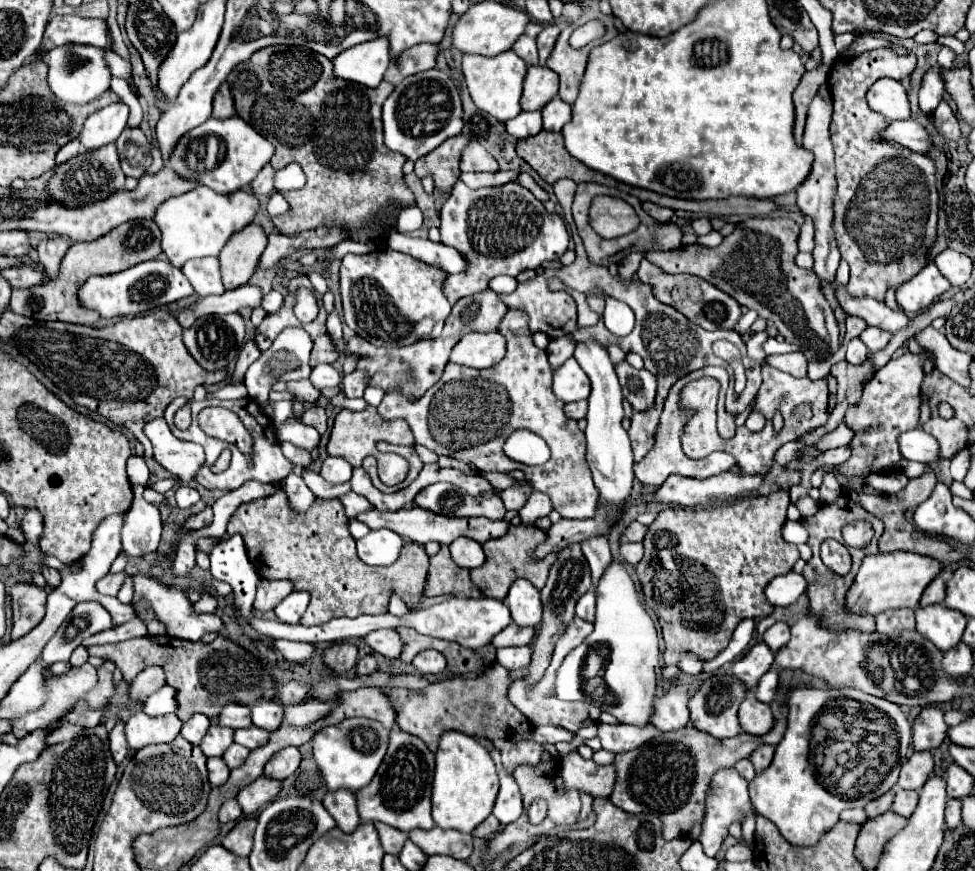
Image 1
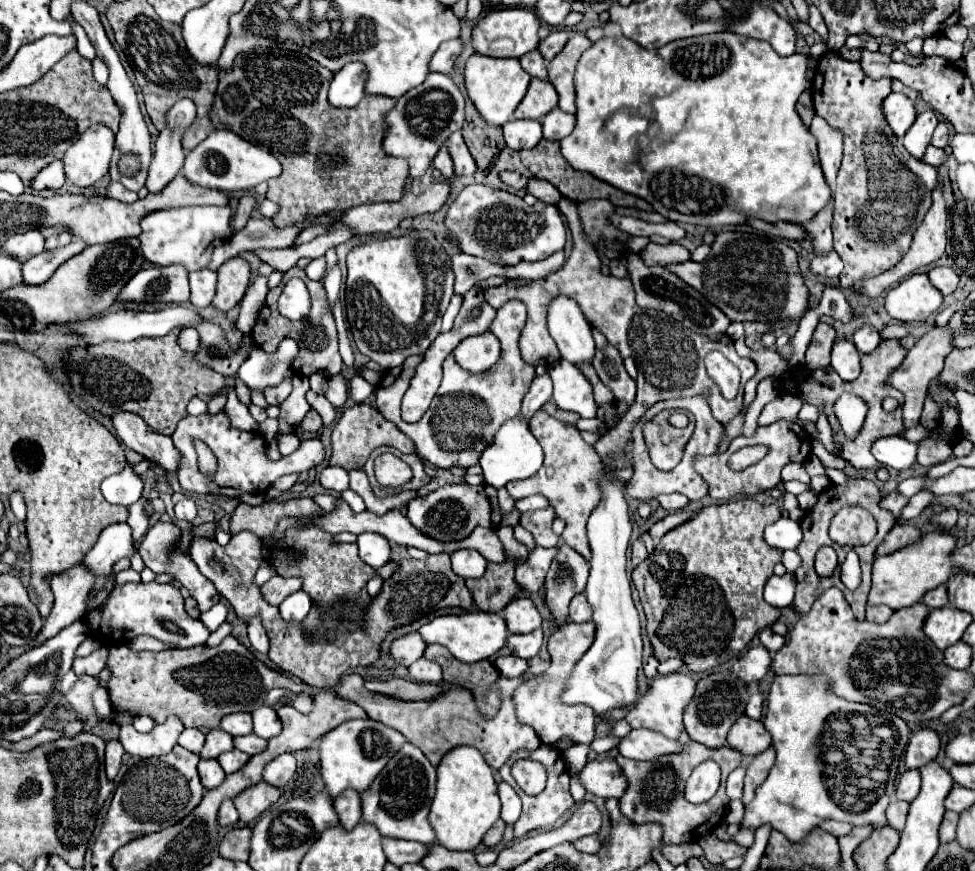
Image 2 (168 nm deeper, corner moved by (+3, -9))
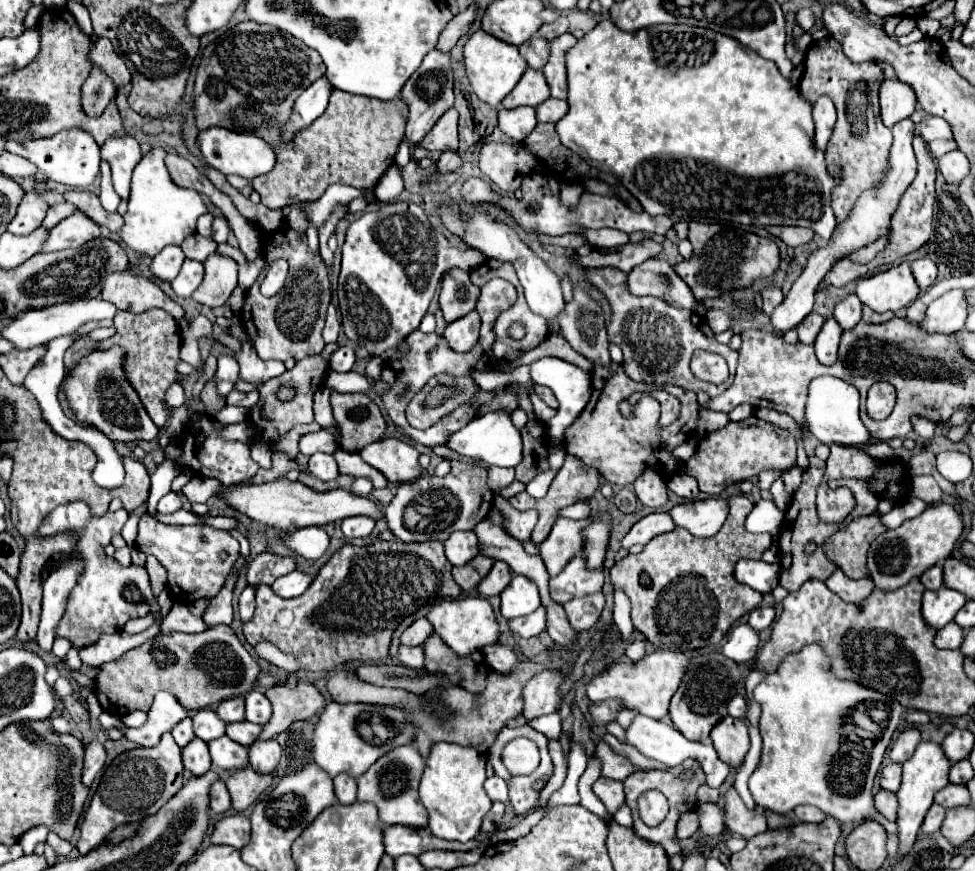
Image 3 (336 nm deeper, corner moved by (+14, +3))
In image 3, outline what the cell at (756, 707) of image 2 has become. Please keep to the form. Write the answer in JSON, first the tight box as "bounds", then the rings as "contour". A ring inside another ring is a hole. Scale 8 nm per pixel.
{"bounds":[728,694,746,718],"contour":[[[736,694],[730,704],[728,704],[728,714],[734,716],[734,718],[744,718],[746,716],[746,698]]]}

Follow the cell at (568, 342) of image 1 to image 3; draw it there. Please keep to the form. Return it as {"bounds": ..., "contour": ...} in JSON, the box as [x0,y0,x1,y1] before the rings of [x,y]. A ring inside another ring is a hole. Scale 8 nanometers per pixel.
{"bounds":[448,408,522,468],"contour":[[[504,408],[486,412],[484,416],[474,418],[466,424],[460,432],[450,436],[448,446],[466,458],[476,458],[486,466],[500,466],[500,468],[514,468],[522,460],[522,434],[512,422],[512,414]]]}

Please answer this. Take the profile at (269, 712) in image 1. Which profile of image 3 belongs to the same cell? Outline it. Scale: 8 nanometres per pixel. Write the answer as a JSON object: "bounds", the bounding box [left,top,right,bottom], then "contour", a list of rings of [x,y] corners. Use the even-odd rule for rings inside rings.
{"bounds":[246,690,272,726],"contour":[[[252,690],[246,694],[246,720],[248,722],[264,726],[270,720],[270,714],[272,714],[270,702],[262,692]]]}

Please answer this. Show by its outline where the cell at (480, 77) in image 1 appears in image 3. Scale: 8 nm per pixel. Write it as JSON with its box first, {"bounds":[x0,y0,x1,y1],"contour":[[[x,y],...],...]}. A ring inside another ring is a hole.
{"bounds":[464,30,528,108],"contour":[[[478,30],[474,32],[466,46],[464,46],[464,64],[466,64],[466,74],[470,80],[472,90],[476,92],[476,96],[490,104],[492,108],[496,108],[516,86],[516,82],[520,80],[520,76],[524,74],[524,70],[528,68],[526,60],[520,56],[518,48],[512,44],[506,44],[498,38],[492,38],[490,34]]]}

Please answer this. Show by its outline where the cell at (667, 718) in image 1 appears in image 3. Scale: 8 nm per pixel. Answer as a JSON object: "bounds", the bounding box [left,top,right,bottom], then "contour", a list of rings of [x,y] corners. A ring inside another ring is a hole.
{"bounds":[588,650,688,720],"contour":[[[662,650],[654,654],[646,654],[640,662],[614,662],[608,670],[604,670],[600,676],[596,676],[588,684],[588,698],[592,702],[604,702],[604,700],[620,700],[624,708],[636,710],[644,716],[662,720],[668,714],[668,704],[674,692],[678,690],[678,684],[686,672],[688,656],[674,650]]]}

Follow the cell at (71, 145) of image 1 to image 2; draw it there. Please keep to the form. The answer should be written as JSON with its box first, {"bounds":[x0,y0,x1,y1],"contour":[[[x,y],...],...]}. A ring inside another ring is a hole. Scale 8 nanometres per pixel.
{"bounds":[29,160,65,190],"contour":[[[55,160],[51,162],[49,166],[41,168],[35,178],[31,180],[29,188],[31,190],[45,190],[45,188],[51,188],[51,190],[57,190],[65,184],[65,176],[63,176],[63,164],[61,160]]]}

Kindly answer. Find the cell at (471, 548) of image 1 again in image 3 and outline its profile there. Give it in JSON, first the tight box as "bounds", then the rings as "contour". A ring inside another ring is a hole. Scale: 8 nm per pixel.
{"bounds":[444,532,478,566],"contour":[[[454,532],[444,542],[444,550],[454,566],[464,566],[478,554],[478,538],[474,532]]]}

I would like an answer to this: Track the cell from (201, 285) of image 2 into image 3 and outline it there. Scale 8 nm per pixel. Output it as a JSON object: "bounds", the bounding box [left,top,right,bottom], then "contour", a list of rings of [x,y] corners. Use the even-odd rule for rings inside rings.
{"bounds":[172,260,204,298],"contour":[[[184,260],[180,274],[178,274],[176,280],[172,282],[172,290],[174,290],[176,296],[180,296],[180,298],[190,298],[192,292],[200,286],[202,276],[204,276],[204,266],[202,266],[202,262]]]}

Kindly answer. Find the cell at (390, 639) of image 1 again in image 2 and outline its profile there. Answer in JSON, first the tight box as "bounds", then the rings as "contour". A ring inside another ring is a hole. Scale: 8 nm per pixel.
{"bounds":[391,632,427,666],"contour":[[[415,632],[415,634],[409,634],[409,636],[395,640],[391,646],[391,654],[399,664],[411,666],[415,660],[419,660],[423,656],[425,648],[427,648],[425,640],[421,638],[421,634]]]}

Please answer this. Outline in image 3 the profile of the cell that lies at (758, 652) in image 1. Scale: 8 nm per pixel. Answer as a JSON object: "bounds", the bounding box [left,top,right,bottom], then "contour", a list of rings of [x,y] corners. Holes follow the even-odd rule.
{"bounds":[722,624,758,662],"contour":[[[738,624],[730,630],[726,642],[722,644],[722,654],[734,662],[750,662],[758,652],[758,634],[752,632],[748,624]]]}

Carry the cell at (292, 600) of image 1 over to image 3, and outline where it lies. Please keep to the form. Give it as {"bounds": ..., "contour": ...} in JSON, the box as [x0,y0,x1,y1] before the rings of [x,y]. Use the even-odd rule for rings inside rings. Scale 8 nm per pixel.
{"bounds":[272,570,312,598],"contour":[[[294,570],[294,572],[286,574],[286,576],[280,576],[272,584],[272,590],[280,598],[296,598],[296,596],[300,596],[310,586],[310,582],[312,582],[312,578],[308,574]]]}

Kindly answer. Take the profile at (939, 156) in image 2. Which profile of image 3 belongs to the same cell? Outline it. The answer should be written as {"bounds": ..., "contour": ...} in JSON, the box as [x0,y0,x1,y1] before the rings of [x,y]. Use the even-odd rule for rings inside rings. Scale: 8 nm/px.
{"bounds":[928,140,958,158],"contour":[[[934,140],[934,142],[928,144],[928,150],[930,150],[930,154],[932,154],[934,158],[942,158],[946,152],[956,150],[956,148],[958,148],[958,146],[956,146],[954,140],[950,140],[950,142],[946,142],[946,140]]]}

